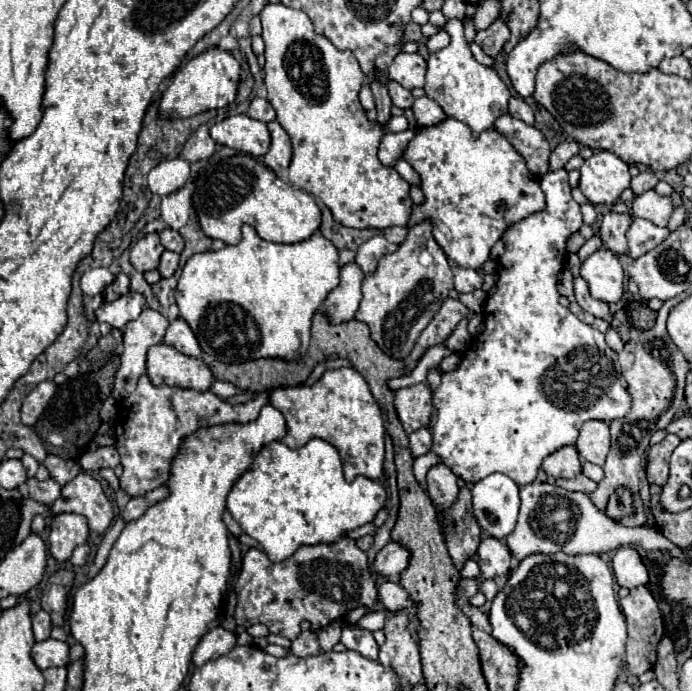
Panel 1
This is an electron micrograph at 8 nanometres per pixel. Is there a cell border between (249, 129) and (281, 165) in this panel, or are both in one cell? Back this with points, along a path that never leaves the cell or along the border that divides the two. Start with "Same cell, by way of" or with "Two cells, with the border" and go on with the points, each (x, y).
Two cells, with the border (262, 158), (268, 153), (271, 144), (271, 134), (268, 130), (267, 123)

